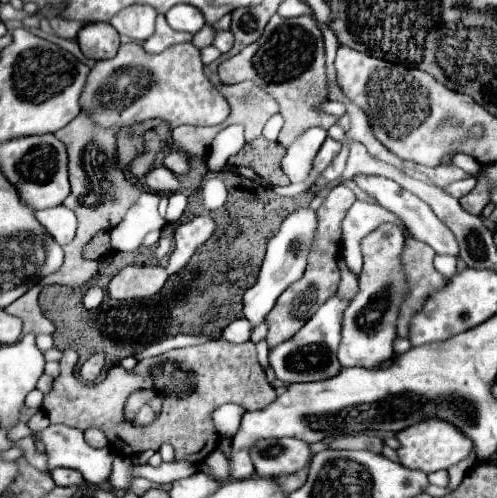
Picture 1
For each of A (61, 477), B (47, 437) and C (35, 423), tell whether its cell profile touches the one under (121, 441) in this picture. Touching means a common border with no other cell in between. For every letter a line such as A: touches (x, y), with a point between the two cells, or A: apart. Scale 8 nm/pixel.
A: apart
B: touches (67, 426)
C: touches (46, 416)

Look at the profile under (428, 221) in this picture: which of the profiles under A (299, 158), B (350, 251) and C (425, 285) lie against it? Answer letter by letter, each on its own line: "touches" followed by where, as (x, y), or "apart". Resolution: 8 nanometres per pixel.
A: apart
B: touches (395, 215)
C: touches (426, 243)

